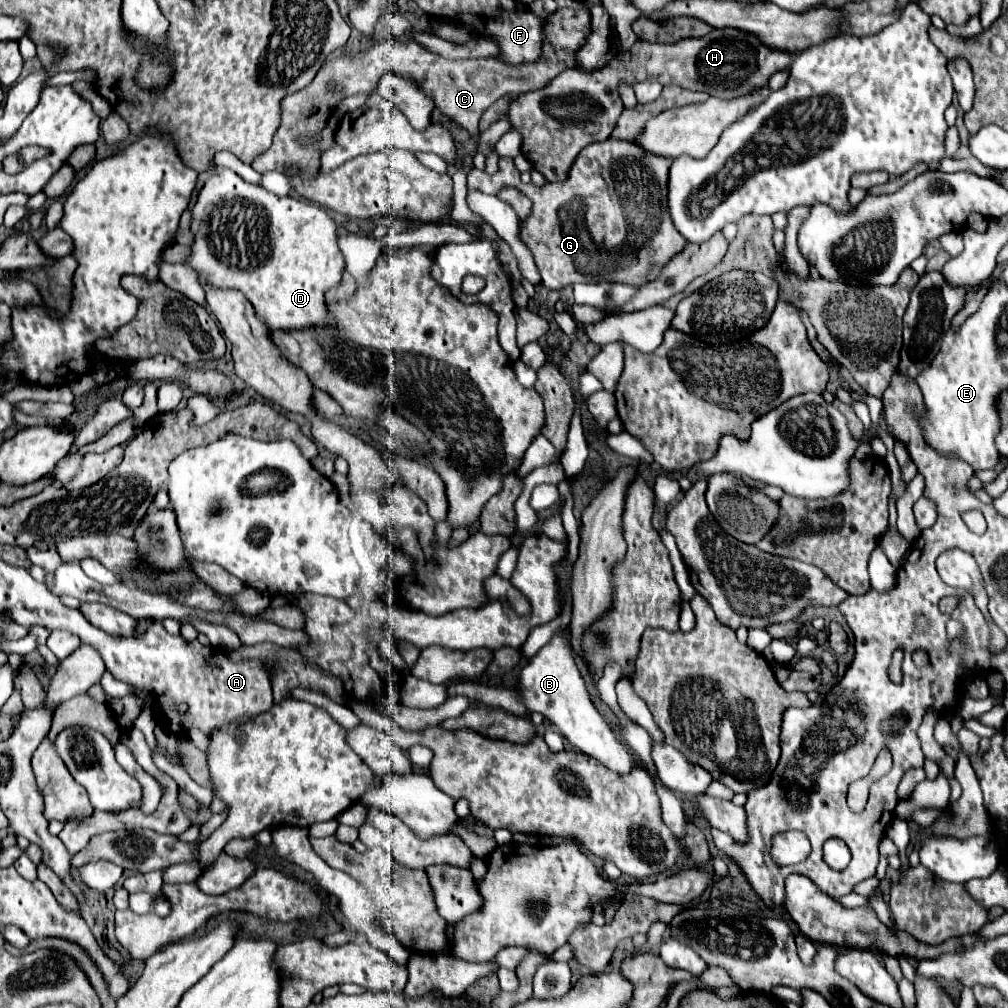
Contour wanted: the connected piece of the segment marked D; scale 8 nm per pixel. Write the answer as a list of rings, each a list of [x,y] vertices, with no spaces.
[[[219,166],[219,170],[213,172],[213,178],[209,178],[203,186],[203,192],[199,192],[197,204],[193,208],[191,230],[195,234],[195,244],[187,264],[199,272],[201,282],[241,290],[253,304],[255,314],[269,328],[293,330],[327,326],[333,322],[325,310],[323,294],[325,290],[339,284],[345,262],[337,248],[337,226],[321,206],[271,194],[261,186],[241,180],[229,168]]]

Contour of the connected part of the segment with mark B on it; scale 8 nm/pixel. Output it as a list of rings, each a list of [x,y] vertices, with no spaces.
[[[569,626],[559,628],[549,644],[545,644],[519,672],[519,684],[517,694],[521,704],[527,708],[527,712],[541,712],[545,718],[549,718],[561,734],[577,746],[577,750],[587,752],[589,756],[601,760],[605,766],[617,772],[629,772],[633,764],[639,764],[637,756],[633,756],[607,728],[603,718],[599,716],[597,708],[591,702],[589,688],[581,676],[581,670],[575,662],[573,648],[571,648],[571,632]]]

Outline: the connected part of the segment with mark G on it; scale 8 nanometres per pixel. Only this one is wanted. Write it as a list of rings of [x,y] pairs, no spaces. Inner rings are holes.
[[[605,140],[587,146],[571,166],[571,174],[565,182],[547,182],[545,186],[523,184],[511,158],[499,160],[499,170],[487,174],[473,168],[467,176],[467,190],[479,190],[483,194],[497,196],[503,188],[517,188],[531,202],[531,214],[521,220],[521,242],[533,254],[543,284],[551,290],[563,290],[577,282],[641,282],[651,260],[669,262],[673,254],[681,252],[687,240],[675,230],[667,212],[667,170],[671,160],[647,154],[633,142]]]

